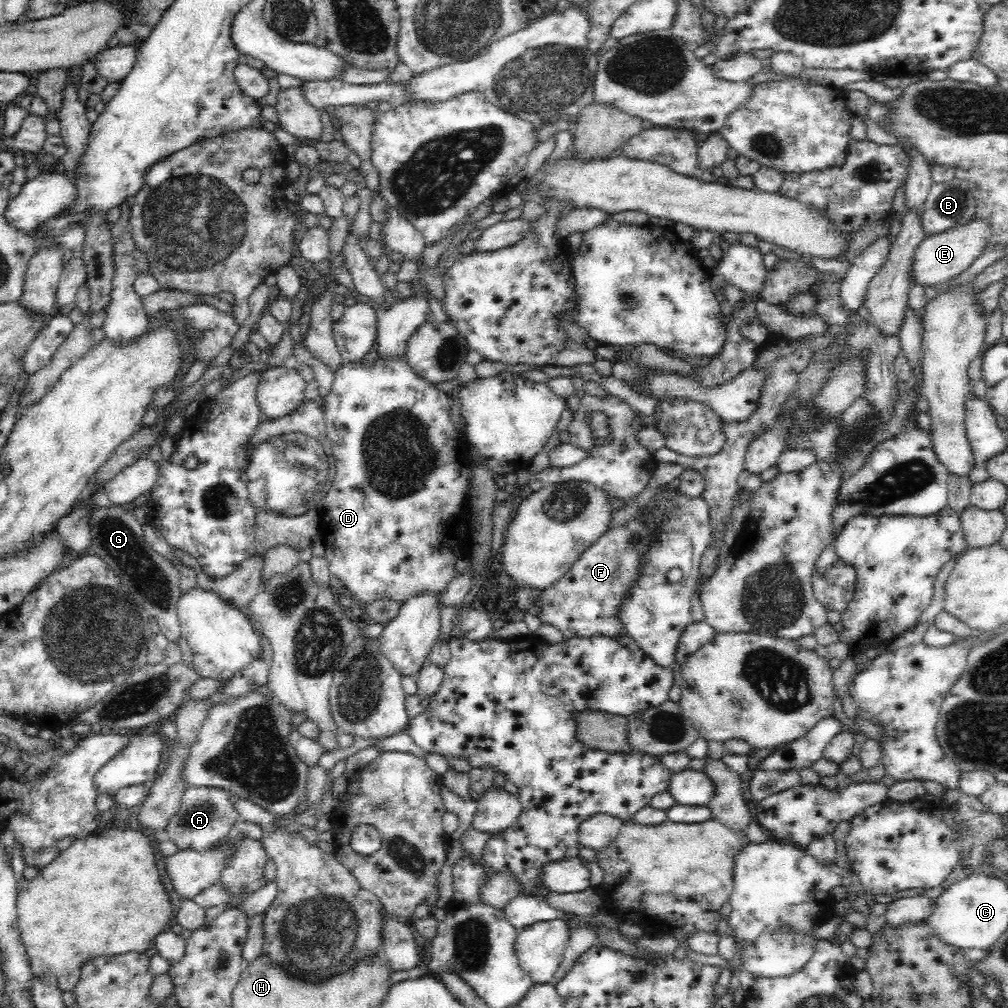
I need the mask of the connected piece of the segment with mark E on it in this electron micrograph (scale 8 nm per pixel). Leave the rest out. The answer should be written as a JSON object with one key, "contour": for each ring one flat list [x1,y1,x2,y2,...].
{"contour":[[972,218,966,224,960,224,960,226,952,226,942,233,936,233,926,238,917,246,915,253,911,258,911,280,910,284,916,283,920,287,938,287,940,284,946,284,946,282,954,279,960,275,961,272,967,270,967,268,978,258,985,249,985,244,991,235,991,225,984,220,978,220]]}

